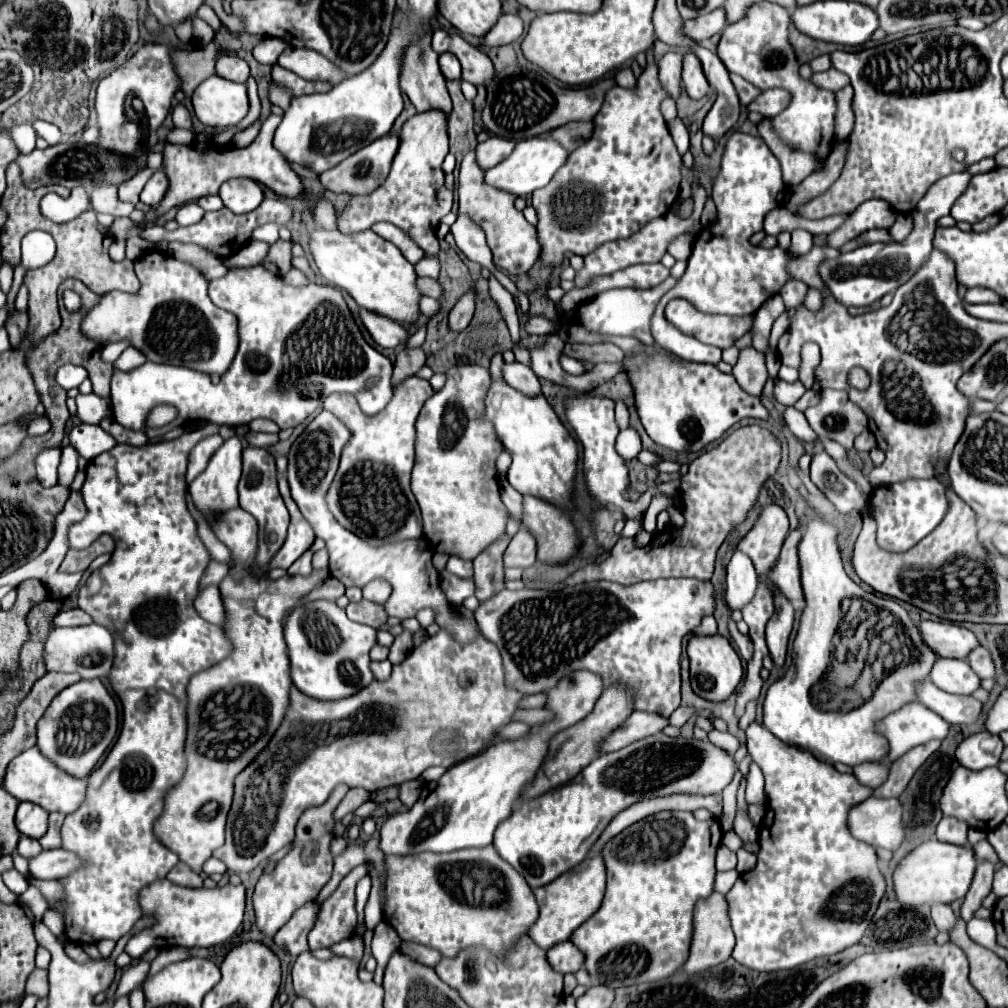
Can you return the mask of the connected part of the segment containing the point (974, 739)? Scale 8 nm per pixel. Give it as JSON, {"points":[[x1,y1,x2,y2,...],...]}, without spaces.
{"points":[[980,732,968,736,956,750,956,760,970,770,984,770,990,766,998,766,1004,744,1000,736,990,732]]}

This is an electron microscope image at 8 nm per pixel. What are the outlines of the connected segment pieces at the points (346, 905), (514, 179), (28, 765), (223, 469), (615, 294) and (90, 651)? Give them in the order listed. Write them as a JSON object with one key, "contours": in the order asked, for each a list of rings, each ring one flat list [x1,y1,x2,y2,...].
{"contours":[[[364,866,354,868,338,886,338,890,320,906,314,928,308,934,310,950,328,948,336,942,354,936,356,910,354,910,354,886,366,872]],[[536,136,536,138,520,140,516,144,514,152,510,154,510,158,506,158,498,166,486,170,486,184,500,188,500,190,508,190,510,194,516,194,516,196,532,194,534,190,544,188,552,180,552,176,566,164,568,154,570,152,552,136]],[[36,746,22,752,20,756,16,756,8,764,8,770,6,770,6,776,4,776,4,788,14,798,18,798,22,802,30,800,30,802,42,806,48,812,62,812,62,814,74,812,84,802,86,786,88,786,88,778,74,778,68,772,60,770]],[[232,436,212,454,206,470,192,480,188,492,196,508,200,508,204,514,216,514,216,512,224,512,224,508,238,506,236,488,240,474,242,474,242,442,238,440,238,436]],[[668,276,662,284,658,284,656,288,648,288,648,290,632,290,632,288,616,288,616,290,604,290,600,294,596,294,592,300,584,302,578,306,576,310,576,318,578,324,584,326,588,332,594,334,608,334,608,336,634,336,644,344,652,344,652,336,648,332,648,324,652,318,652,312,658,304,658,300,662,298,662,294,666,294,670,288,674,288,678,280]],[[100,624,56,628,50,632,44,648,44,662,48,670,78,672,82,678,106,678,114,662,114,636]]]}

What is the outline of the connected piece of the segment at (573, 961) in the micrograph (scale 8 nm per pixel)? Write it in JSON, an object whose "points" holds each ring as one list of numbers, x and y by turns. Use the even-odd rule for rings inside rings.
{"points":[[570,940,560,942,548,950,548,962,552,964,552,968,556,968,556,972,562,974,578,972,584,966,584,960,584,952,580,952]]}

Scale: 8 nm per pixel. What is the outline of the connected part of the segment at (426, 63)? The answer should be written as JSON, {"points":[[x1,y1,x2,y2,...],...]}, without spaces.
{"points":[[430,32,408,50,408,60,404,62,402,88,416,112,440,110,446,118,452,114,452,100,446,90,444,74,438,66,438,56,430,48]]}

